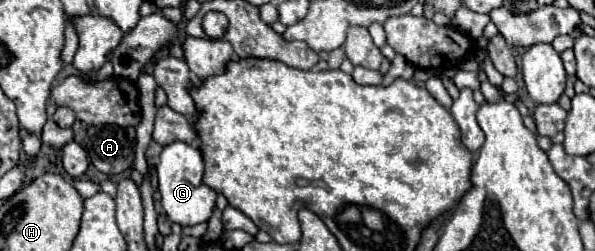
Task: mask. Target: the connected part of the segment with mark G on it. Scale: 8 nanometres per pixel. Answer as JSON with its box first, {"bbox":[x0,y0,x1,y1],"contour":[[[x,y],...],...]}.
{"bbox":[157,141,217,225],"contour":[[[175,141],[163,147],[159,165],[157,165],[157,177],[159,177],[159,193],[161,193],[161,205],[169,217],[169,221],[179,225],[197,225],[211,217],[215,209],[215,197],[217,193],[203,183],[203,157],[201,151],[193,145],[187,145],[183,141]]]}

